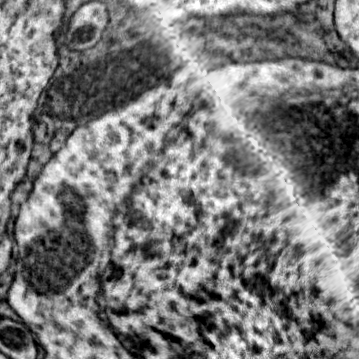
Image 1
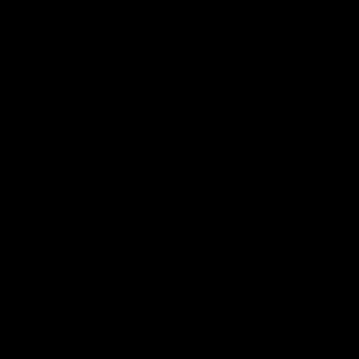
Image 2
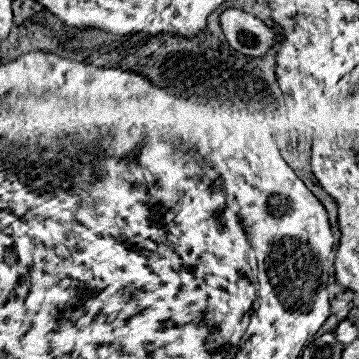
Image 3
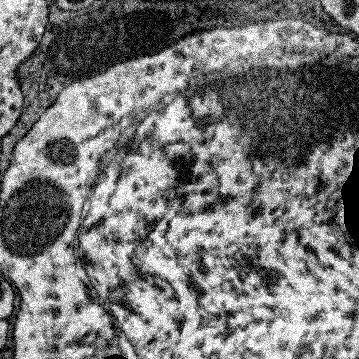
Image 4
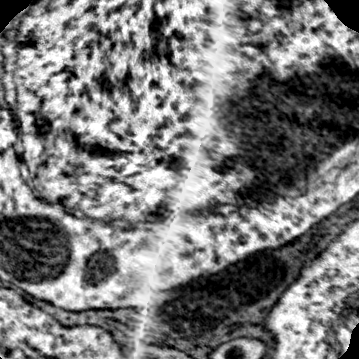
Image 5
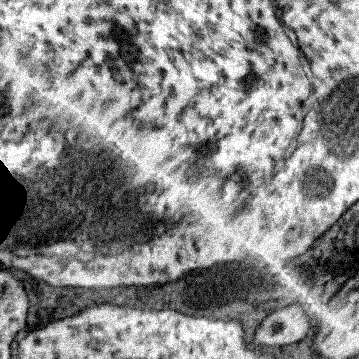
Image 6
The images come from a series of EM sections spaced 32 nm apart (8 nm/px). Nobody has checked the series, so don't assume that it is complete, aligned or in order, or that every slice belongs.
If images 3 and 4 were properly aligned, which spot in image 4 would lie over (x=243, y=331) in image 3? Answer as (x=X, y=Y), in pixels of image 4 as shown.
(x=93, y=281)

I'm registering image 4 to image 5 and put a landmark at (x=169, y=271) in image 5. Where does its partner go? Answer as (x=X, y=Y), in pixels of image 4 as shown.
(x=88, y=90)

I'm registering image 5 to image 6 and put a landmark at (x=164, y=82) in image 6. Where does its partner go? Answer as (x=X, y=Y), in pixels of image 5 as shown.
(x=159, y=90)

